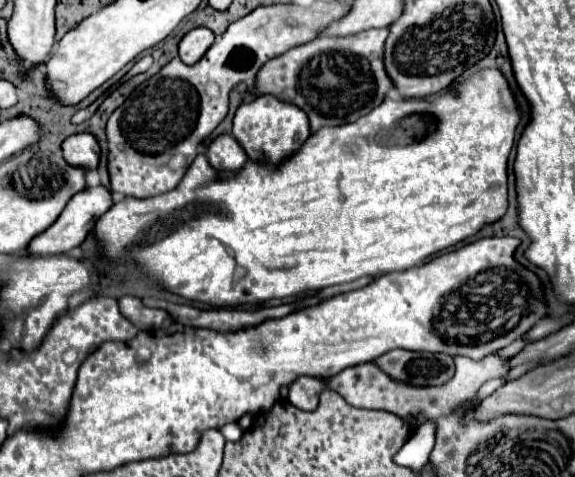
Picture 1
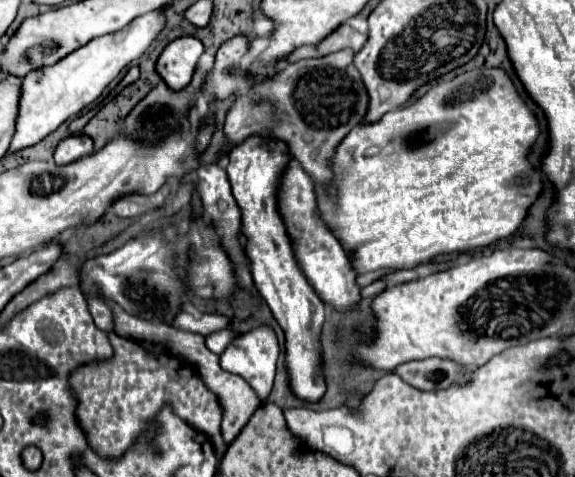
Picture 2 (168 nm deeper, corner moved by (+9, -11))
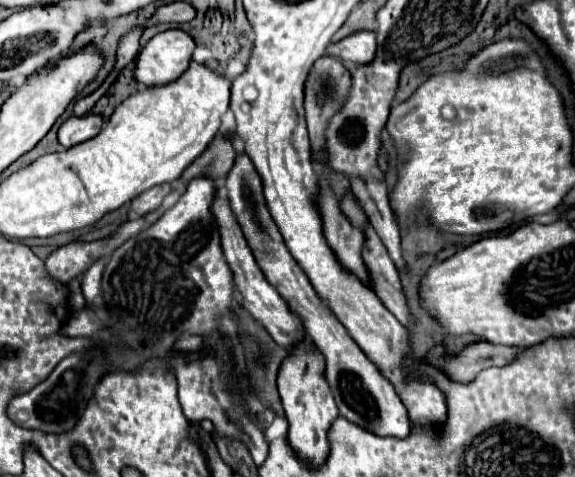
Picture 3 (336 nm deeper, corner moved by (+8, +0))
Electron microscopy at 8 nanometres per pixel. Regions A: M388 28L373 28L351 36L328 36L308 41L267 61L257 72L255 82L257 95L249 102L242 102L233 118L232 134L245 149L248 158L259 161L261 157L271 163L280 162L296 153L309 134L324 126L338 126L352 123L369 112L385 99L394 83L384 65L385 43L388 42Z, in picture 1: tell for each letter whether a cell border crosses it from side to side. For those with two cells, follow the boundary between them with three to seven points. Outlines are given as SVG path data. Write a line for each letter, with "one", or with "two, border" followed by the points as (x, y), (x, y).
A: two, border (257, 95), (270, 93), (282, 100), (296, 104), (306, 114), (311, 132)

